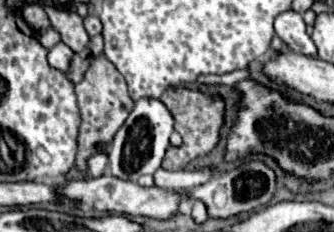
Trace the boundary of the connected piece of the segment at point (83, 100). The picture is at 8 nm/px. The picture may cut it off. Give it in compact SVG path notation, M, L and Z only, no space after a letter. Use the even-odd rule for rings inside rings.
M105 56L95 58L95 62L87 70L85 78L79 84L75 84L75 94L77 94L79 110L81 110L81 134L79 134L77 168L85 170L85 158L89 158L89 154L93 154L93 146L97 146L97 142L111 144L113 134L123 126L123 122L129 116L129 112L133 110L135 102L127 94L125 78L121 78L119 70Z

